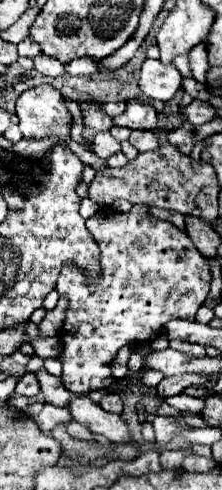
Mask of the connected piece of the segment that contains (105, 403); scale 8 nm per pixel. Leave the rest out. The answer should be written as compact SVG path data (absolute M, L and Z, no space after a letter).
M110 393L110 395L104 395L102 401L100 401L100 407L104 411L110 411L110 413L116 413L120 415L122 413L122 397L118 393Z

